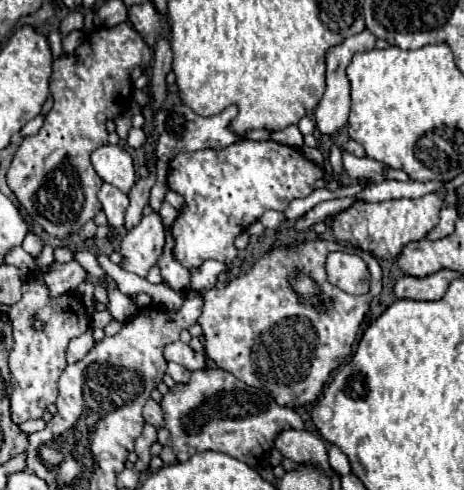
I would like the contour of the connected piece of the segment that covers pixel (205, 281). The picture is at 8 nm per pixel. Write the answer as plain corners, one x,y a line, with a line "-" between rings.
206,261
202,267
192,271
190,277
190,289
194,291
204,291
204,289
212,289
216,283
216,277
220,271
224,271
226,265
218,263
218,261

